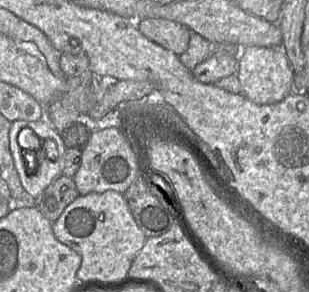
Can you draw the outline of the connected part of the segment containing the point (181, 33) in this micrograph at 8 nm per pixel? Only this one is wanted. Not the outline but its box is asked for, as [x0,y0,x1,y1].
[135,19,190,57]

